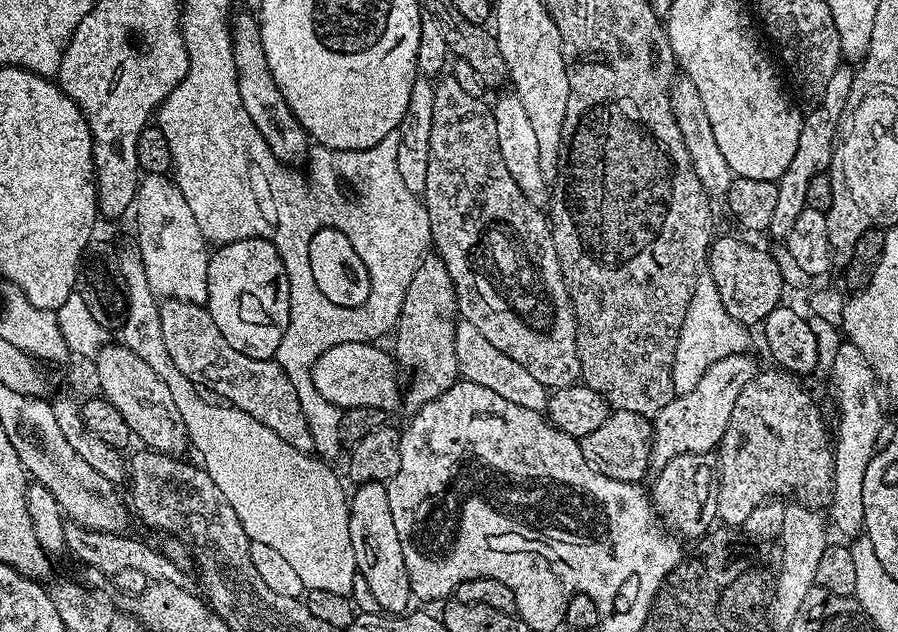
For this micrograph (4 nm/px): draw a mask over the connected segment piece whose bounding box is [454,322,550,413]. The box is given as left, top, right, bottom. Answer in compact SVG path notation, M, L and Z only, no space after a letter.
M467 322L457 323L454 350L460 367L460 376L463 379L478 382L478 386L486 386L486 390L494 390L494 394L515 402L517 406L526 406L526 410L543 413L547 409L549 389L545 388L542 382L538 382L538 378L533 378L518 362L514 362L514 358L502 354L498 346L494 346L480 333L478 326Z

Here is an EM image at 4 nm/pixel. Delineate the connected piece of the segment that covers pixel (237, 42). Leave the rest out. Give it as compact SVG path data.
M240 12L231 17L232 49L234 50L234 70L238 82L238 94L242 97L242 106L258 132L266 138L267 145L281 163L296 166L303 161L310 151L310 137L304 127L294 118L294 110L286 106L274 74L270 74L270 62L266 62L266 50L262 46L262 34L257 19L248 12Z

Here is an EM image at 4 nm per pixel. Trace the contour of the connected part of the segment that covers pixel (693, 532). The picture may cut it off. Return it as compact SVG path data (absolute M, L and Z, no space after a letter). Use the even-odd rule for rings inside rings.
M687 452L678 454L678 458L670 458L666 466L662 466L655 473L656 481L650 487L650 495L653 505L662 517L663 523L667 525L673 533L684 536L704 536L712 528L712 523L718 520L718 472L708 461L707 455L698 452Z

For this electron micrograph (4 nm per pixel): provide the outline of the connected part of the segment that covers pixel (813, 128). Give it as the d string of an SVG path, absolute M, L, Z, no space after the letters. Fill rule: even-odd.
M842 66L834 70L834 78L826 86L824 93L819 96L816 109L812 113L805 115L800 122L800 133L798 134L798 150L794 150L794 158L790 161L790 166L780 179L776 181L778 186L778 198L774 209L774 215L770 217L770 226L767 230L769 237L783 241L790 234L790 226L794 226L794 221L798 219L798 214L808 207L806 202L806 190L810 187L813 178L825 175L828 167L834 158L834 146L836 145L836 131L838 122L842 118L842 110L846 106L846 98L852 89L853 69Z

